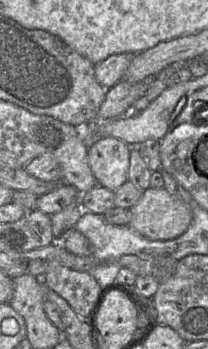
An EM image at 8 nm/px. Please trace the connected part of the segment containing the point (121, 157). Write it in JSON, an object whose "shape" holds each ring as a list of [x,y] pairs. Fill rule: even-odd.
{"shape":[[[113,137],[96,138],[89,142],[88,164],[97,185],[116,191],[128,180],[130,146]]]}

